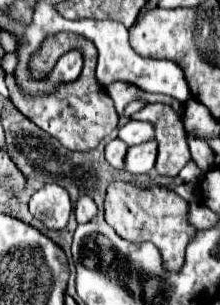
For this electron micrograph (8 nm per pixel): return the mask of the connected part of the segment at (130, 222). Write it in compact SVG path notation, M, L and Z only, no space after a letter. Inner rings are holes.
M113 182L107 188L104 202L106 222L115 232L129 242L153 242L163 258L163 268L171 272L179 272L183 268L185 250L197 228L189 222L189 204L177 194L163 188L147 188L139 190L127 182Z

